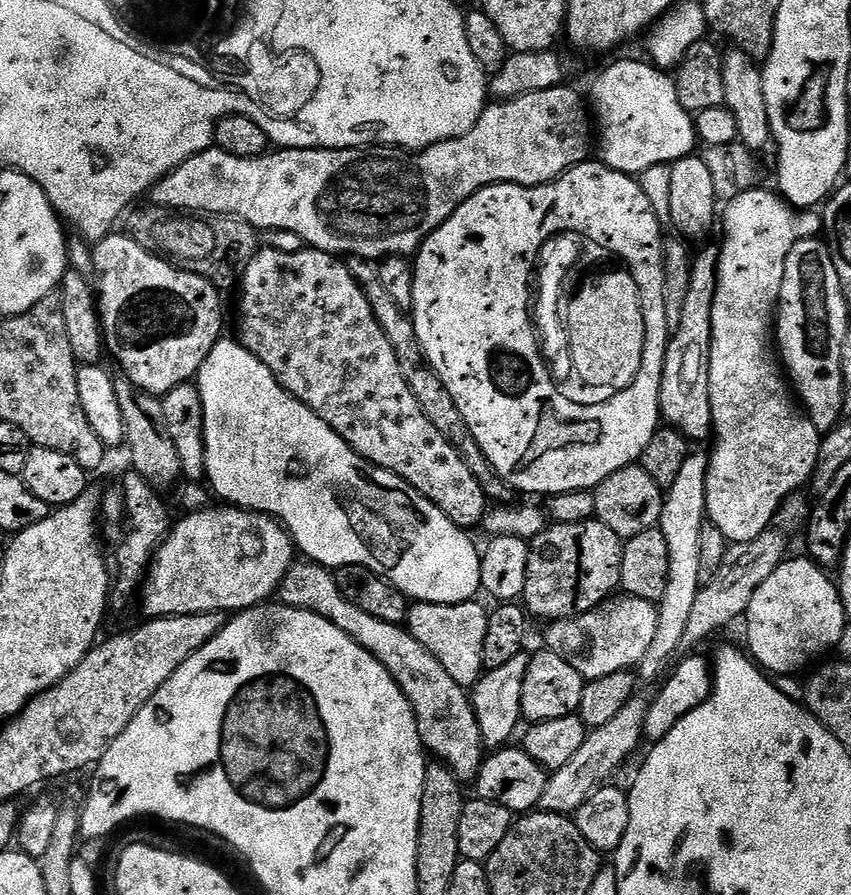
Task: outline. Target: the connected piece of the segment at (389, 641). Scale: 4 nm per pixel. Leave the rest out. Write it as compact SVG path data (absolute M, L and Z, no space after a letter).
M311 562L293 563L280 584L279 603L291 608L305 608L326 622L334 622L342 634L354 638L358 646L365 648L398 682L402 694L410 702L414 710L414 718L418 722L418 734L424 743L425 753L432 752L439 763L445 764L462 782L475 781L478 770L484 764L486 749L482 742L482 732L478 730L478 720L472 709L469 693L442 667L442 662L414 638L404 624L382 622L382 618L374 618L374 614L366 614L362 606L354 606L345 598L344 591L338 586L335 575L321 564Z

